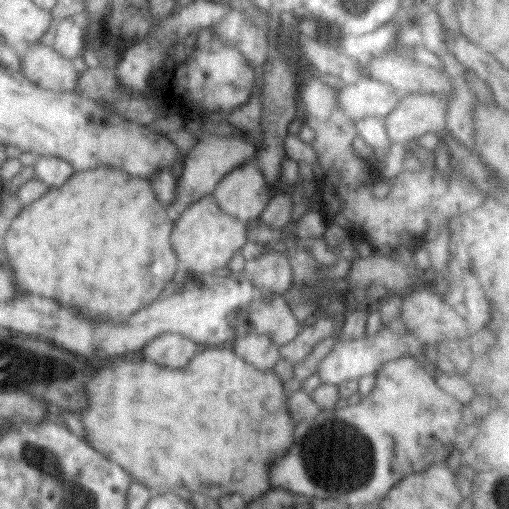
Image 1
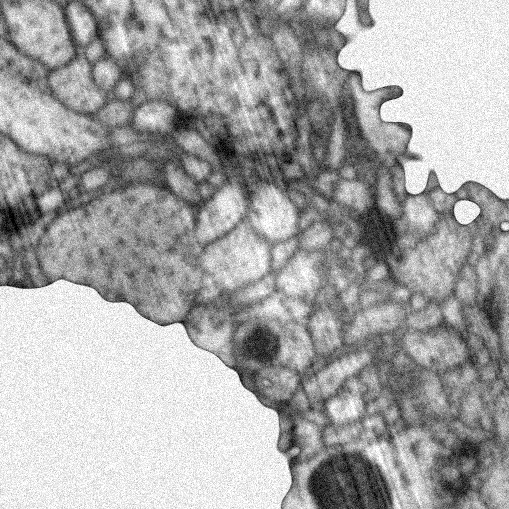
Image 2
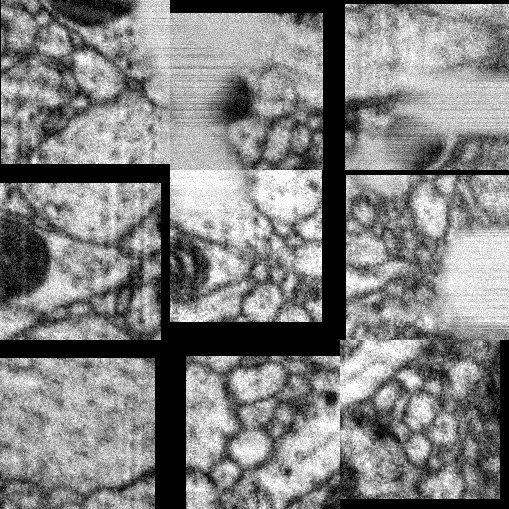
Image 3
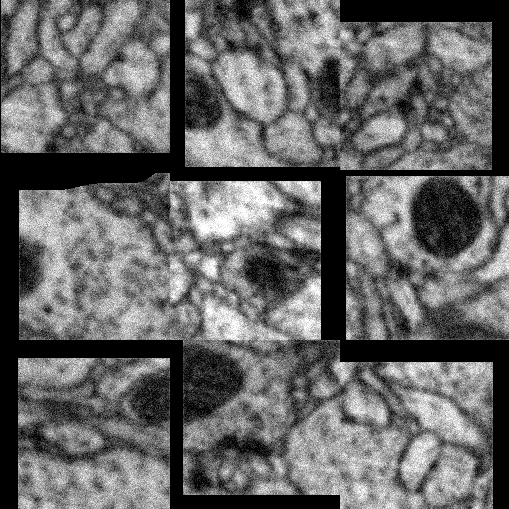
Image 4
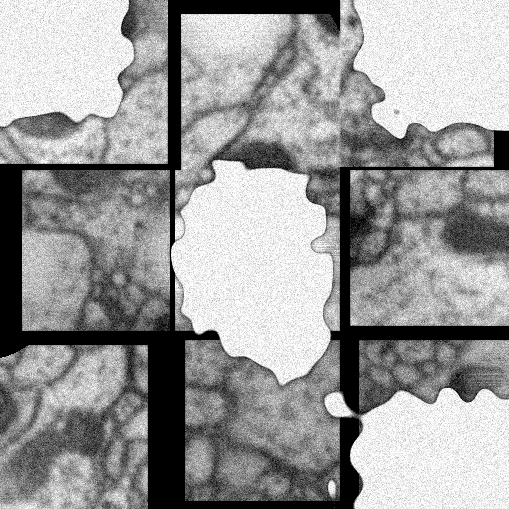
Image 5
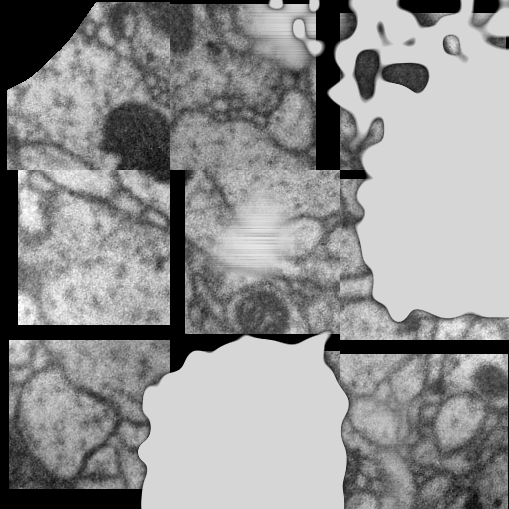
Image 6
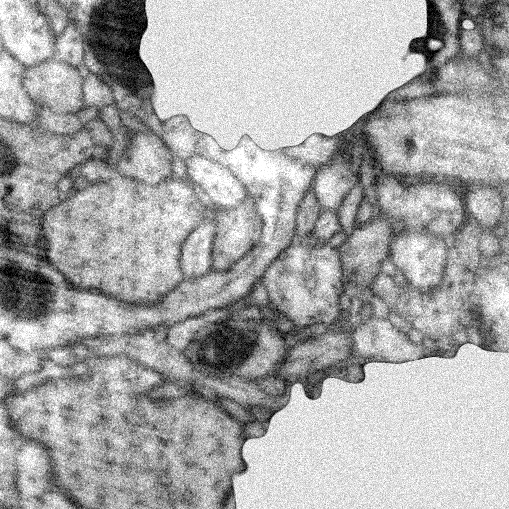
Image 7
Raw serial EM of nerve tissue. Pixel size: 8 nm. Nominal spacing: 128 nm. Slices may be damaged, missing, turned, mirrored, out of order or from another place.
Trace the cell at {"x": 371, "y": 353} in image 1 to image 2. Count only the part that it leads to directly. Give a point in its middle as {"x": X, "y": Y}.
{"x": 343, "y": 407}

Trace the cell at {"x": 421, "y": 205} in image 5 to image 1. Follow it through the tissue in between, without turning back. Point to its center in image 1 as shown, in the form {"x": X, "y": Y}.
{"x": 203, "y": 238}

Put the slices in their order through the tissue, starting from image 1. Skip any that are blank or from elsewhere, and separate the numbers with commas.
1, 2, 4, 7, 6, 3, 5

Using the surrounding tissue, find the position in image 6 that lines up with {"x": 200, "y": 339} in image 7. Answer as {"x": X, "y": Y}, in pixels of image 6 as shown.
{"x": 259, "y": 298}

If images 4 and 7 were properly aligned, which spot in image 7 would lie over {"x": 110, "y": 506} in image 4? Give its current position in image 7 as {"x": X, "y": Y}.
{"x": 174, "y": 448}

